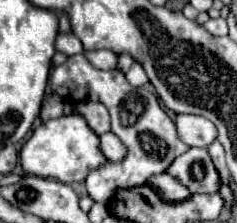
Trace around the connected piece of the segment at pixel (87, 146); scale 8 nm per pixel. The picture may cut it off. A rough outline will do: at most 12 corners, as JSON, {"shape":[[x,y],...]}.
{"shape":[[77,113],[41,123],[19,151],[27,175],[83,181],[107,159]]}

